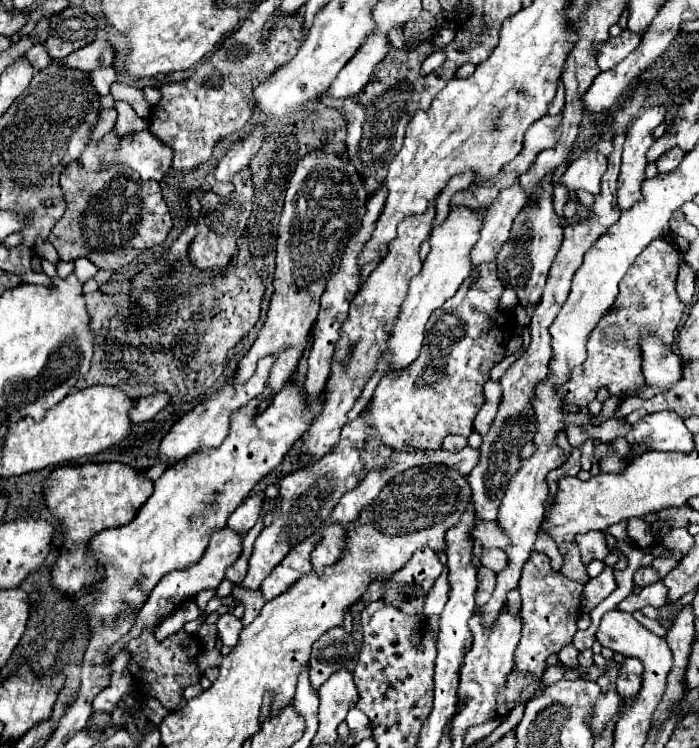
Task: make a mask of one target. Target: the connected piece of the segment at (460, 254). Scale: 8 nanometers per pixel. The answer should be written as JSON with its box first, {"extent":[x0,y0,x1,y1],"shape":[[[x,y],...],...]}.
{"extent":[379,206,483,376],"shape":[[[461,206],[461,208],[453,208],[447,220],[431,232],[431,240],[429,240],[431,252],[425,258],[421,272],[415,278],[411,278],[409,292],[401,304],[397,322],[393,324],[391,334],[385,342],[385,350],[379,356],[379,360],[387,358],[385,376],[399,376],[419,356],[419,350],[423,346],[423,330],[429,316],[433,314],[433,310],[443,306],[445,300],[455,296],[455,292],[459,290],[459,286],[471,272],[467,258],[469,258],[471,246],[479,240],[481,226],[483,226],[483,220],[479,220],[467,206]]]}

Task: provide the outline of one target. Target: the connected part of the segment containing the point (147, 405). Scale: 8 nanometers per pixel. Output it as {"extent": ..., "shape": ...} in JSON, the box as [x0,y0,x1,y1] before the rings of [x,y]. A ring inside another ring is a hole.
{"extent":[129,394,167,424],"shape":[[[151,394],[147,398],[139,398],[137,404],[131,408],[129,418],[133,424],[141,424],[151,420],[159,410],[163,410],[167,406],[167,394]]]}

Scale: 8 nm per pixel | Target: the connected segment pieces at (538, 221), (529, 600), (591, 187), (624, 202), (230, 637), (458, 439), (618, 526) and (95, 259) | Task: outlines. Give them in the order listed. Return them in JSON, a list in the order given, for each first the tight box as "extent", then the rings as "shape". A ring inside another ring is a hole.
[{"extent":[497,182,563,306],"shape":[[[547,182],[547,198],[539,202],[539,210],[533,210],[527,214],[527,210],[521,210],[513,222],[511,238],[505,242],[505,246],[497,254],[497,268],[499,268],[499,280],[505,288],[511,288],[517,298],[519,306],[535,306],[543,294],[543,286],[547,282],[551,258],[555,258],[559,250],[559,242],[563,240],[563,228],[559,226],[559,218],[553,212],[553,184]]]},{"extent":[499,552,583,714],"shape":[[[531,552],[529,560],[523,565],[521,577],[518,584],[521,596],[521,618],[523,632],[521,642],[515,650],[515,670],[509,674],[507,686],[503,688],[503,694],[499,694],[499,714],[505,714],[507,708],[511,710],[517,702],[523,702],[521,690],[537,682],[545,670],[547,656],[559,652],[563,646],[571,644],[573,634],[577,632],[577,618],[579,618],[579,602],[583,584],[577,580],[571,580],[563,576],[561,572],[555,572],[551,568],[551,560],[547,554]],[[529,670],[533,678],[523,678],[521,672]]]},{"extent":[561,150,607,194],"shape":[[[583,150],[579,158],[575,158],[561,182],[569,188],[569,190],[587,190],[591,194],[599,192],[599,178],[605,174],[607,170],[607,156],[603,156],[597,150]]]},{"extent":[617,104,667,210],"shape":[[[665,104],[647,106],[641,110],[641,114],[633,120],[633,124],[627,130],[617,190],[621,210],[625,210],[625,206],[631,206],[631,202],[639,198],[639,186],[643,182],[643,170],[647,166],[645,152],[653,144],[651,130],[655,130],[665,120],[665,114],[667,114]]]},{"extent":[217,612,241,644],"shape":[[[225,612],[217,620],[217,630],[219,630],[219,638],[223,644],[237,644],[239,632],[241,632],[241,620],[237,620],[237,618],[233,618],[233,614]]]},{"extent":[443,436,467,452],"shape":[[[447,436],[447,438],[443,440],[443,448],[449,450],[449,452],[459,452],[459,450],[463,450],[465,446],[467,446],[467,440],[465,440],[463,436]]]},{"extent":[607,520,633,545],"shape":[[[622,520],[612,526],[610,526],[607,531],[617,539],[627,540],[631,545],[633,544],[629,537],[627,536],[627,520]]]},{"extent":[49,132,173,270],"shape":[[[113,132],[105,134],[99,142],[89,142],[83,154],[61,174],[67,210],[53,226],[49,242],[65,262],[75,262],[85,256],[99,270],[119,270],[133,262],[143,250],[161,244],[173,228],[159,182],[145,182],[139,174],[127,170],[127,166],[103,166],[105,152],[115,146],[119,146],[119,138]]]}]

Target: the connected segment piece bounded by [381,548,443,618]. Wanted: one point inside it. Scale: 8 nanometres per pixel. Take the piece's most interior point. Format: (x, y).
(406, 589)

